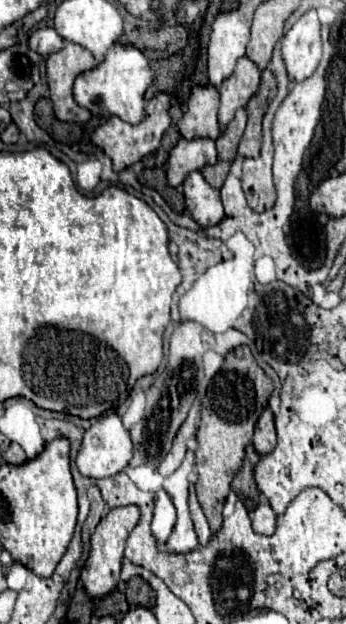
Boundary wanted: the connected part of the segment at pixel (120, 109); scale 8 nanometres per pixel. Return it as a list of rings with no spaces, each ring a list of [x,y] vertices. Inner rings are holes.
[[[114,44],[104,62],[100,62],[94,70],[82,72],[74,82],[74,100],[78,106],[90,110],[94,116],[112,118],[118,116],[128,124],[140,124],[144,120],[146,100],[144,94],[152,84],[152,70],[148,58],[134,46]]]

